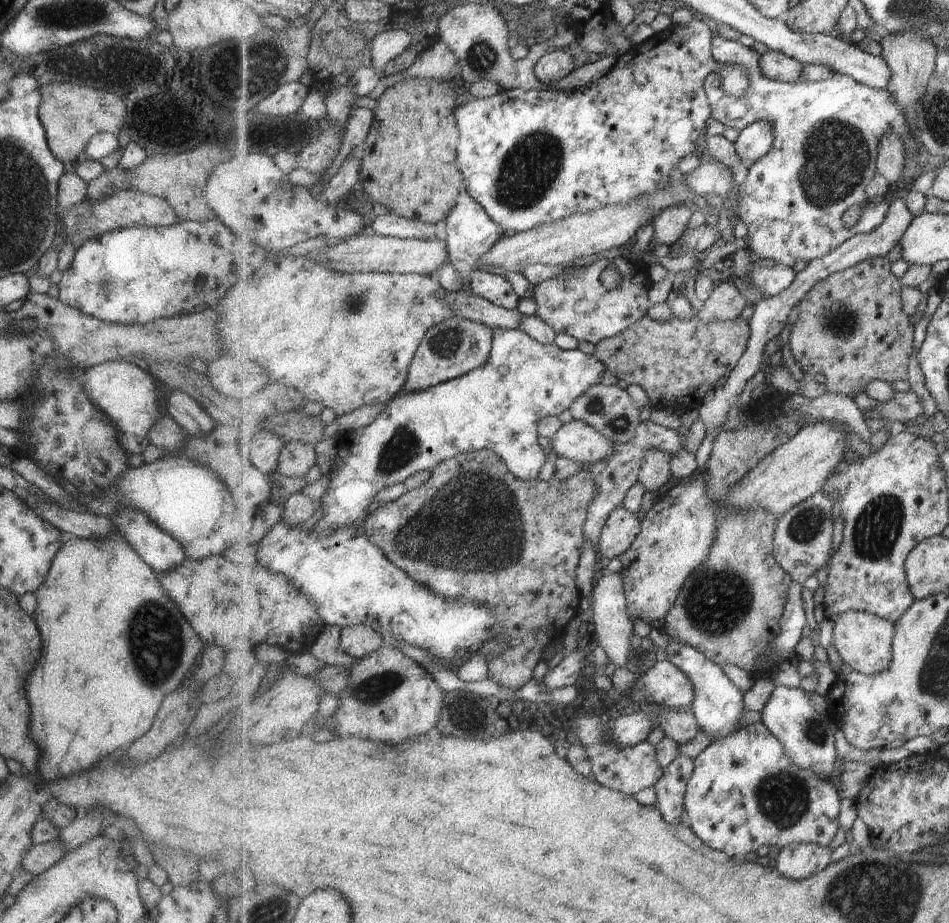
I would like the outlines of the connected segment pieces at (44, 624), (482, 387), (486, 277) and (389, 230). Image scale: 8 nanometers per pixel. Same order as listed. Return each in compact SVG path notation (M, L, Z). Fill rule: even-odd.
M115 529L103 539L65 537L34 595L41 654L25 682L25 696L31 710L27 736L33 742L39 740L41 756L37 772L43 780L51 782L71 772L91 768L103 756L113 754L121 744L143 736L162 698L190 675L205 644L177 604L159 586L152 568Z
M496 328L491 354L483 366L428 390L412 393L403 390L399 393L399 398L394 398L386 405L386 409L373 424L339 434L338 453L332 469L328 472L330 485L325 496L318 502L324 515L313 528L318 535L326 537L339 529L352 527L358 521L365 521L369 516L369 504L373 504L375 496L381 490L401 484L421 470L433 471L444 460L468 452L496 452L516 477L533 481L539 478L547 460L543 447L537 442L540 422L570 410L572 404L591 387L601 383L616 385L619 384L619 379L616 373L594 354L588 355L578 349L566 351L555 343L544 345L521 330Z
M479 269L469 273L468 278L473 294L508 309L516 309L519 306L520 297L507 278Z
M397 215L377 216L372 226L375 234L381 236L399 237L400 239L437 240L437 226L435 223L424 223L409 217Z

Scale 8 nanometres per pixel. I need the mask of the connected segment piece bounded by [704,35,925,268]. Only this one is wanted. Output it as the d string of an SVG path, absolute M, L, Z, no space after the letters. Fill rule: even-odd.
M717 35L712 40L712 53L715 57L715 60L718 63L737 63L743 66L746 66L750 73L752 74L752 86L750 90L746 94L745 97L732 97L731 95L727 95L724 87L722 86L722 78L719 73L713 71L704 82L705 90L708 94L708 99L710 100L710 104L712 106L712 116L715 120L721 122L727 129L735 129L739 132L745 130L748 126L751 126L755 123L760 123L765 121L766 124L772 126L772 129L776 132L776 140L773 147L773 150L770 152L768 159L764 159L761 161L757 161L748 171L747 177L744 180L744 183L739 186L738 189L738 202L737 205L737 216L741 219L747 226L749 226L749 234L747 234L746 239L748 240L747 249L751 250L753 254L756 256L755 263L779 263L783 264L783 266L793 268L799 260L805 260L805 262L813 262L814 260L820 259L829 253L832 253L839 248L844 242L847 242L850 238L853 238L855 235L865 234L868 232L872 232L876 228L879 228L886 219L888 215L888 210L890 209L889 200L884 200L881 203L870 203L867 204L867 188L868 184L876 178L876 174L878 173L878 154L880 151L880 142L881 137L884 134L887 134L890 130L894 130L899 136L900 139L904 142L904 147L906 148L905 152L910 153L911 151L915 151L918 155L922 150L925 150L923 144L919 140L919 136L917 136L917 131L913 131L910 128L910 125L906 122L906 118L902 115L901 109L898 107L898 104L892 99L891 93L888 89L874 89L869 85L863 84L861 81L855 80L852 76L843 74L843 73L835 73L832 77L829 77L827 80L822 81L799 81L798 83L786 83L785 81L776 81L771 77L768 77L762 66L760 65L762 54L755 50L752 47L747 47L741 44L738 41L730 41L725 40L725 37L721 37ZM855 205L864 205L864 211L862 212L862 217L857 222L857 225L848 227L843 222L843 215L849 208Z

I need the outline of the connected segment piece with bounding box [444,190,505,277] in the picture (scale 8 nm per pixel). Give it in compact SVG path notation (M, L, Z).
M466 190L459 193L455 208L446 218L446 247L450 256L450 263L465 277L474 270L476 262L486 255L502 238L505 231L491 220L487 211Z

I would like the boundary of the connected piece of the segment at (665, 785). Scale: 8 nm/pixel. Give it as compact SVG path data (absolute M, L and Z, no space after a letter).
M679 755L666 769L660 781L654 786L657 791L656 807L673 826L688 823L684 798L689 779L693 776L694 760L687 755Z

